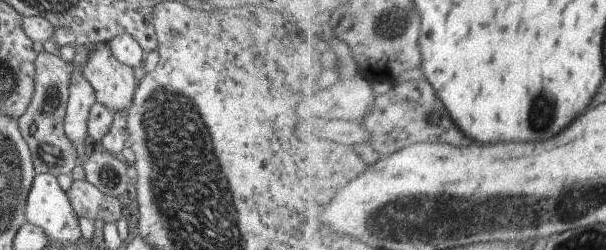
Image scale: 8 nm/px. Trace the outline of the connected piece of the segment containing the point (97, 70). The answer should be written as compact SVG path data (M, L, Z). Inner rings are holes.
M105 42L93 44L81 70L81 75L93 89L95 102L101 103L113 115L131 107L136 87L133 70L113 59Z

